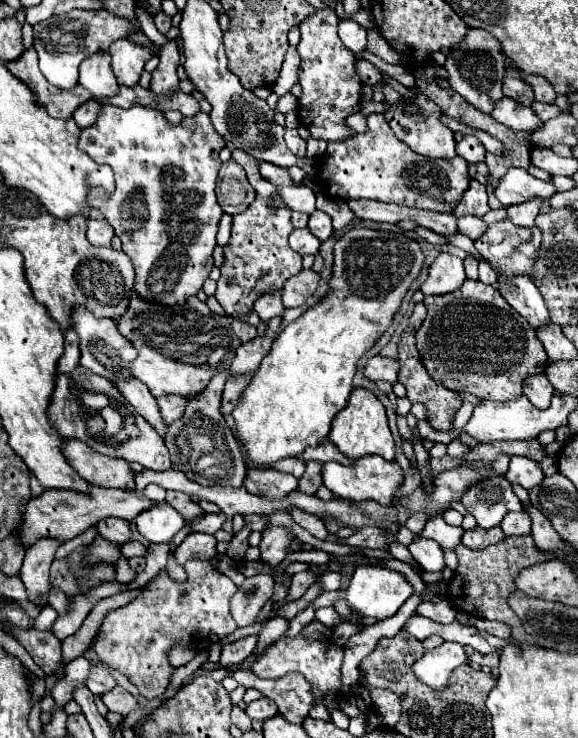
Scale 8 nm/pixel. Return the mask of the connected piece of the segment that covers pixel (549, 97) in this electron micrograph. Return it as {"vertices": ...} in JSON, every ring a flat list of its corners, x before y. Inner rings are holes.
{"vertices":[[523,73,523,79,533,87,535,91,535,101,541,101,541,103,555,103,555,97,557,93,553,91,551,83,539,75,525,75]]}

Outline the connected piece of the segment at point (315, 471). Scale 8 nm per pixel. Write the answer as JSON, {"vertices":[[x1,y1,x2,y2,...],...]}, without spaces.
{"vertices":[[309,463,303,477,299,479,299,489,301,493,305,495,315,495,317,489,323,485,323,479,321,479,321,463]]}

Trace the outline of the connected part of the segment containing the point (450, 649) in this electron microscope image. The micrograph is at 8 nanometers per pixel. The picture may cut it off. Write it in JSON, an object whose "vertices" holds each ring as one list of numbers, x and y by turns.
{"vertices":[[445,641,441,647,425,651,425,655,413,665,413,673,431,689,441,689,445,687,451,671,463,663,467,663,463,645]]}

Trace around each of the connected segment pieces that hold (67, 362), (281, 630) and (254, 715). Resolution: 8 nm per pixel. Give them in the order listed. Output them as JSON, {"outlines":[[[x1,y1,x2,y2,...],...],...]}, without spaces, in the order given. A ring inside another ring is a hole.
{"outlines":[[[73,329,65,331,65,353,59,359,57,373,71,373,79,365,79,347,77,347,77,333]],[[269,619,265,621,263,629,259,631,259,643,257,649,267,649,271,643,275,643,279,637,285,635,285,631,289,629,289,621,287,619]],[[261,697,261,699,253,701,253,703,249,703,249,705,245,707,245,713,247,713,251,719,265,721,265,719,269,719,269,717,275,717,275,715,277,715,277,705,275,705,271,699]]]}

